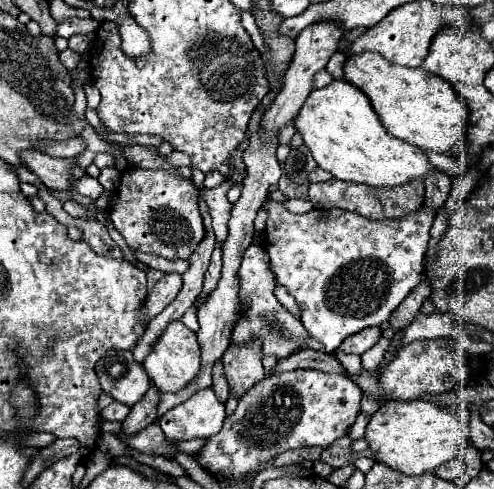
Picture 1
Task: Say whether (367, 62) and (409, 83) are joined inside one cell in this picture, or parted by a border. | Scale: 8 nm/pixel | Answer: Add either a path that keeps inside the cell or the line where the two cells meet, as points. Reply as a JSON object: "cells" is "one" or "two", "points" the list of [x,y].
{"cells":"one","points":[[378,77],[407,76]]}

